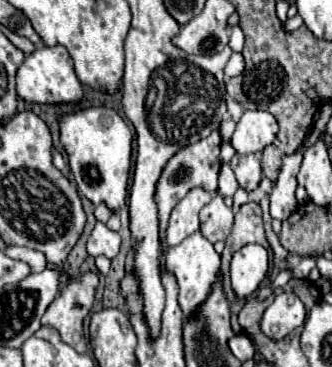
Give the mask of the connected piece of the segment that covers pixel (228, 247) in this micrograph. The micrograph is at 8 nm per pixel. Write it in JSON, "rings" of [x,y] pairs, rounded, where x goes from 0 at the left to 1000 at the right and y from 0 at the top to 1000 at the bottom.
{"rings":[[[750,548],[738,559],[720,564],[720,575],[708,580],[708,613],[696,640],[678,651],[678,684],[672,684],[672,749],[690,755],[690,706],[696,689],[708,689],[720,673],[744,668],[744,662],[780,662],[792,673],[810,678],[810,662],[798,651],[798,629],[792,629],[792,597],[786,597],[786,564],[768,548]]]}

